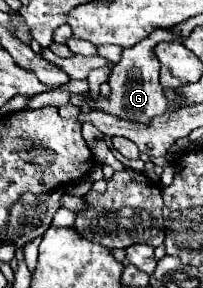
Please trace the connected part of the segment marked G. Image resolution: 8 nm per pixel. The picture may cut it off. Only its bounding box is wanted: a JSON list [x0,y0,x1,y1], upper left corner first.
[96,29,182,123]

